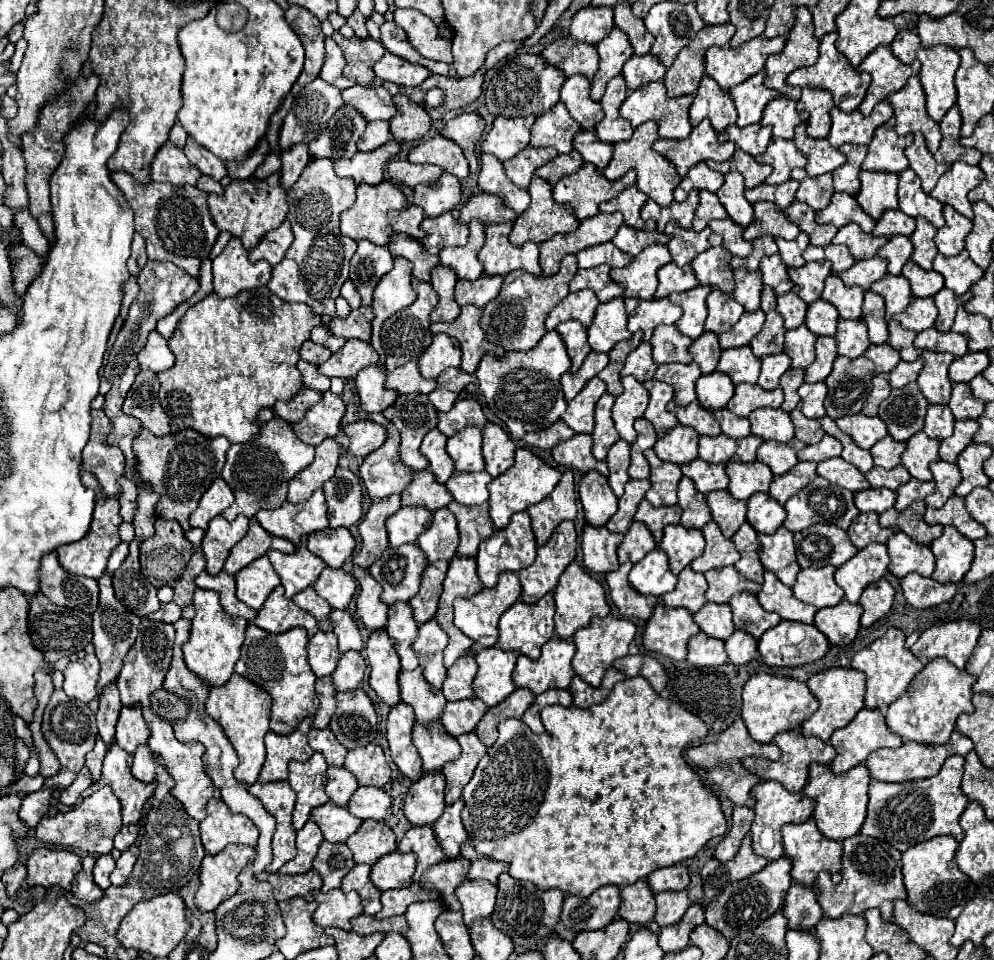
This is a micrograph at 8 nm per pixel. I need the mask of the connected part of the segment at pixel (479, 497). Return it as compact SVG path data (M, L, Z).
M456 471L448 479L448 489L456 503L460 505L480 505L488 501L488 483L492 477L486 471L480 473L460 473Z

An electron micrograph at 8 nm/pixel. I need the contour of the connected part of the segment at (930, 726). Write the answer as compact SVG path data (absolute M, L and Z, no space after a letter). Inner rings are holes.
M932 659L924 669L912 679L908 689L888 705L886 723L902 737L902 741L916 741L928 745L948 743L956 719L960 713L972 713L972 685L974 679L968 671L956 669L948 659Z

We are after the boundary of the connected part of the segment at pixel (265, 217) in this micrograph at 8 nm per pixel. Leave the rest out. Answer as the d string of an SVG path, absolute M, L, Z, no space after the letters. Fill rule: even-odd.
M274 173L264 181L258 181L256 177L246 181L232 181L224 195L208 195L208 207L216 227L220 231L230 231L236 239L240 239L246 251L252 251L268 231L276 229L286 219L288 211L286 191L280 187L280 173Z

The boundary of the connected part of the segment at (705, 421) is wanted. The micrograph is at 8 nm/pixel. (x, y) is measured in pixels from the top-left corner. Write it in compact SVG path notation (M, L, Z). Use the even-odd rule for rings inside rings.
M676 401L668 403L668 409L678 417L678 421L686 427L696 429L700 435L720 435L720 425L716 423L714 415L710 409L702 407L700 401L692 401L688 407L676 405Z

